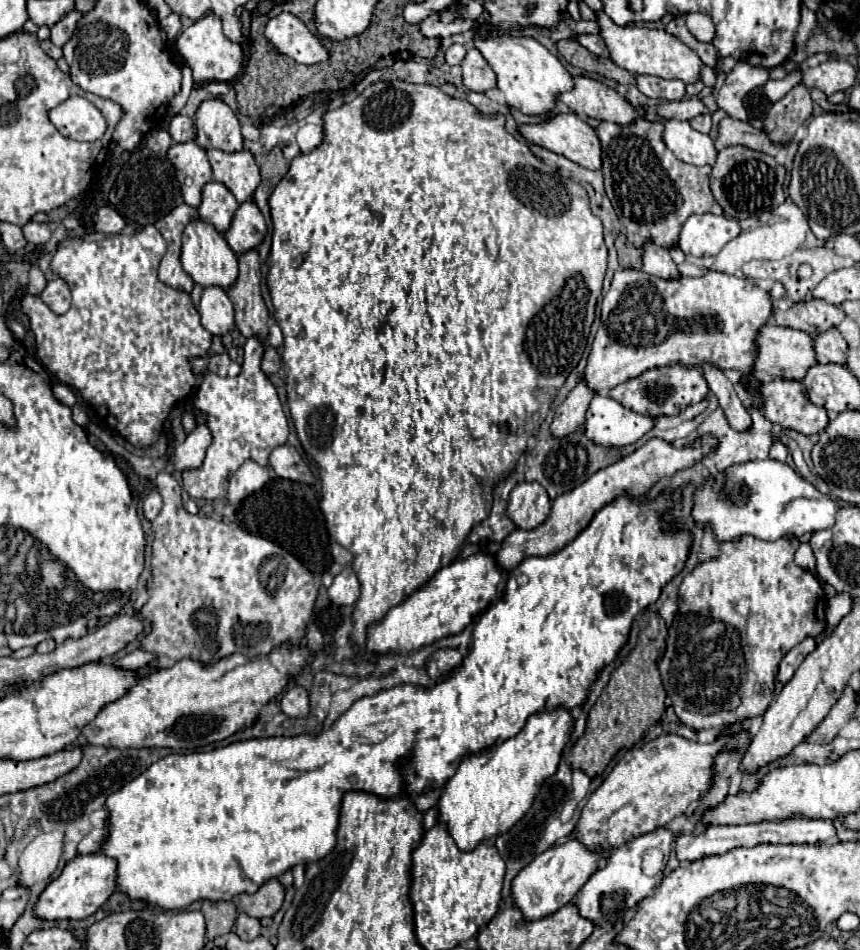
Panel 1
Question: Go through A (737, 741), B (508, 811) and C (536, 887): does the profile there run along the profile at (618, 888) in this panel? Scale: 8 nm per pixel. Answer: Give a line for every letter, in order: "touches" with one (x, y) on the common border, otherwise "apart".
A: touches (639, 835)
B: apart
C: touches (592, 874)

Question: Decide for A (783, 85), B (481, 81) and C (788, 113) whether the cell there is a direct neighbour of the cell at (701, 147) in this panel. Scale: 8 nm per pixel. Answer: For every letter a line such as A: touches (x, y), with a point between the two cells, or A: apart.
A: apart
B: apart
C: apart

